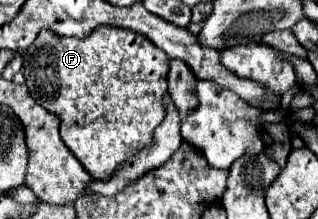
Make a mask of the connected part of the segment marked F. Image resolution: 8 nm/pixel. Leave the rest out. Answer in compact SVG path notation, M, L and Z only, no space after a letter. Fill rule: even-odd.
M98 26L86 38L64 38L52 30L42 30L32 46L24 52L24 78L32 98L60 118L60 136L68 150L80 160L92 178L110 178L118 164L126 162L144 146L150 146L154 128L166 116L164 94L168 90L166 74L168 56L158 50L146 36L132 30Z

